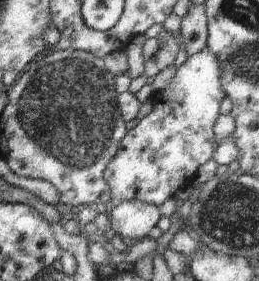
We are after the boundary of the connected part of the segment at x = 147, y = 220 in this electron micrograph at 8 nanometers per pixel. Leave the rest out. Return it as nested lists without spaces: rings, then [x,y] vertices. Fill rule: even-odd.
[[[141,200],[123,201],[115,206],[109,216],[110,234],[119,233],[140,241],[151,233],[160,218],[157,205]]]

